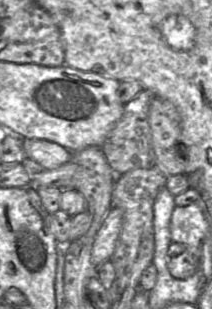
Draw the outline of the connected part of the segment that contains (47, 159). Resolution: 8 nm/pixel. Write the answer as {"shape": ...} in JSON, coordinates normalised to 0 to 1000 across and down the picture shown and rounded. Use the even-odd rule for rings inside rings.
{"shape":[[[113,450],[108,479],[127,511],[189,531],[208,550],[255,550],[321,528],[340,492],[288,469],[198,450]]]}

